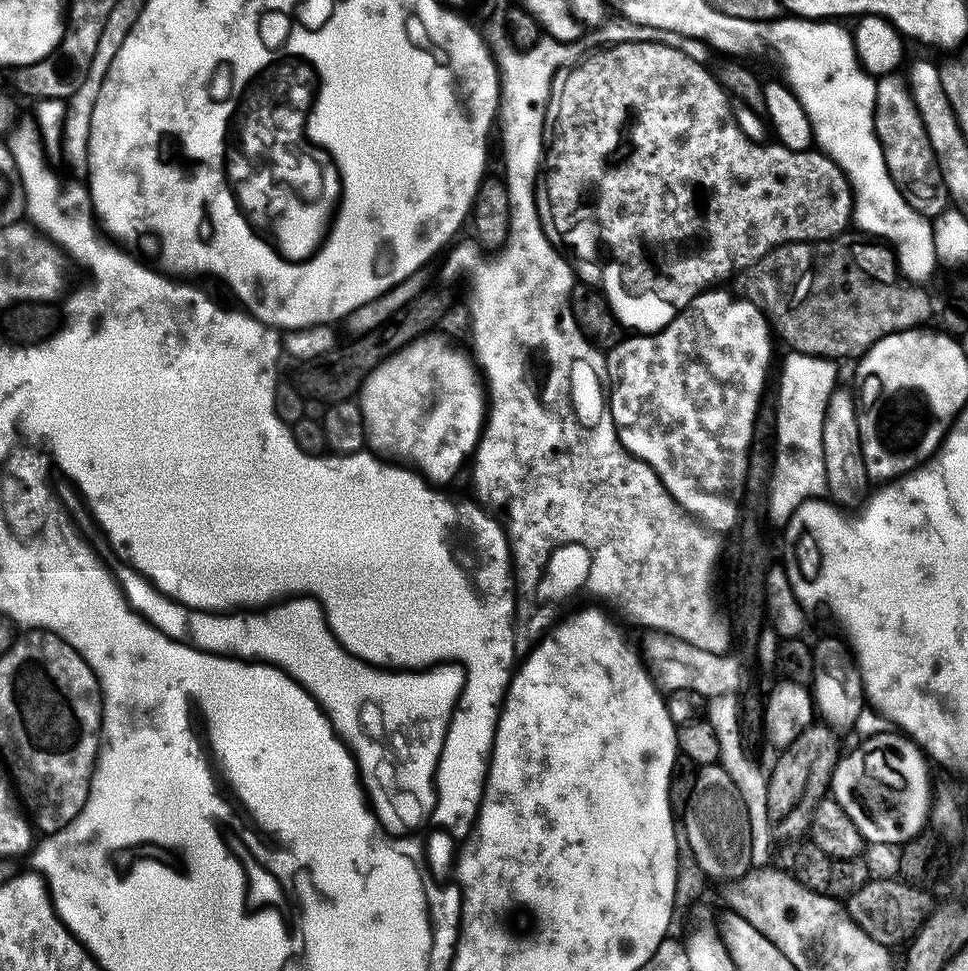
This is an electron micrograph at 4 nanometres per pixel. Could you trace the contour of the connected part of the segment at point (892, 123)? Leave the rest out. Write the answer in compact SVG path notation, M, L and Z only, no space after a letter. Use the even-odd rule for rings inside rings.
M900 74L883 77L876 86L876 133L886 158L886 166L900 188L900 193L918 213L935 218L950 207L948 189L940 177L935 152L932 149L927 128L923 124L915 98L908 83Z

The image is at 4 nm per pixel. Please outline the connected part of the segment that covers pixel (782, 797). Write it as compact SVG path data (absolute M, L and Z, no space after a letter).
M809 726L789 748L779 753L780 761L768 776L769 818L774 825L775 835L784 840L796 840L814 824L816 809L821 807L820 800L829 795L832 775L841 759L842 751L836 745L838 736L828 727Z

